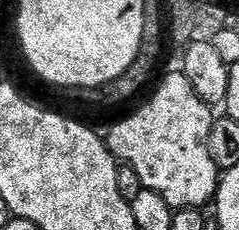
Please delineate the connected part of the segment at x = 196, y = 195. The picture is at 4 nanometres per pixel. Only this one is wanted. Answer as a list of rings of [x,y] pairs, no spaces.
[[[174,71],[170,73],[162,81],[162,86],[154,93],[154,98],[147,103],[143,109],[135,111],[131,117],[126,117],[123,121],[118,121],[110,129],[110,137],[108,136],[108,144],[110,146],[110,152],[114,154],[115,158],[123,166],[129,167],[132,171],[136,171],[136,175],[140,179],[143,189],[151,189],[156,191],[156,195],[160,195],[160,199],[164,199],[164,203],[168,203],[171,210],[177,211],[179,209],[202,209],[206,207],[206,204],[215,200],[218,192],[218,182],[220,180],[220,170],[216,167],[216,163],[212,159],[212,151],[208,151],[208,135],[212,131],[212,123],[216,120],[215,114],[213,113],[211,106],[205,105],[200,99],[200,95],[196,95],[196,91],[192,91],[192,83],[188,83],[188,79],[180,71]]]

